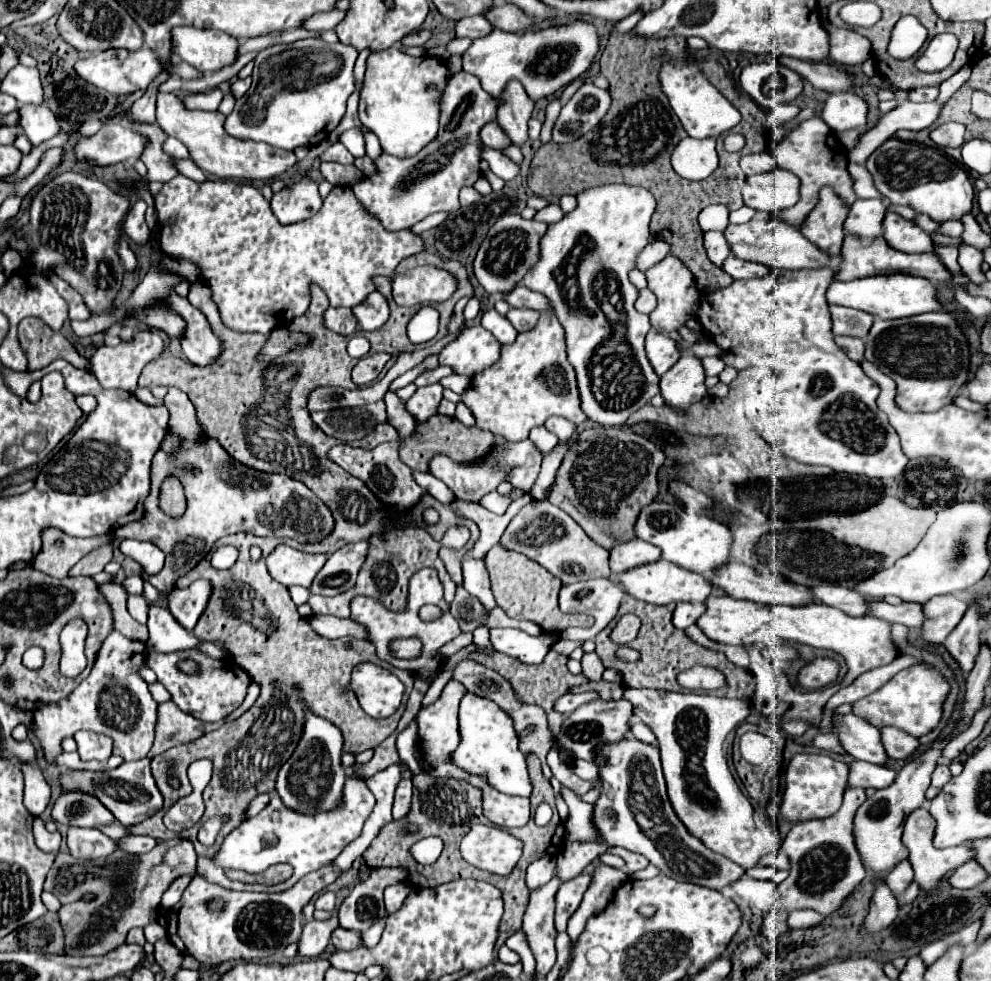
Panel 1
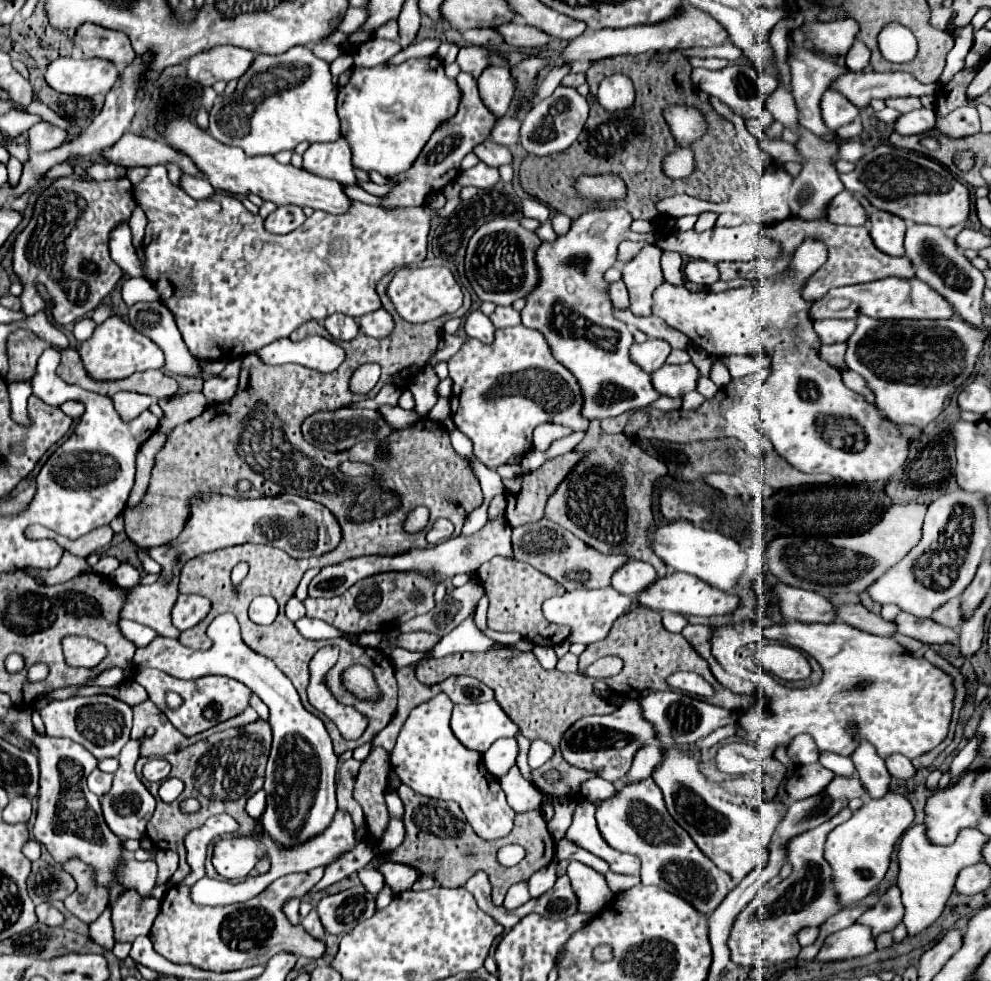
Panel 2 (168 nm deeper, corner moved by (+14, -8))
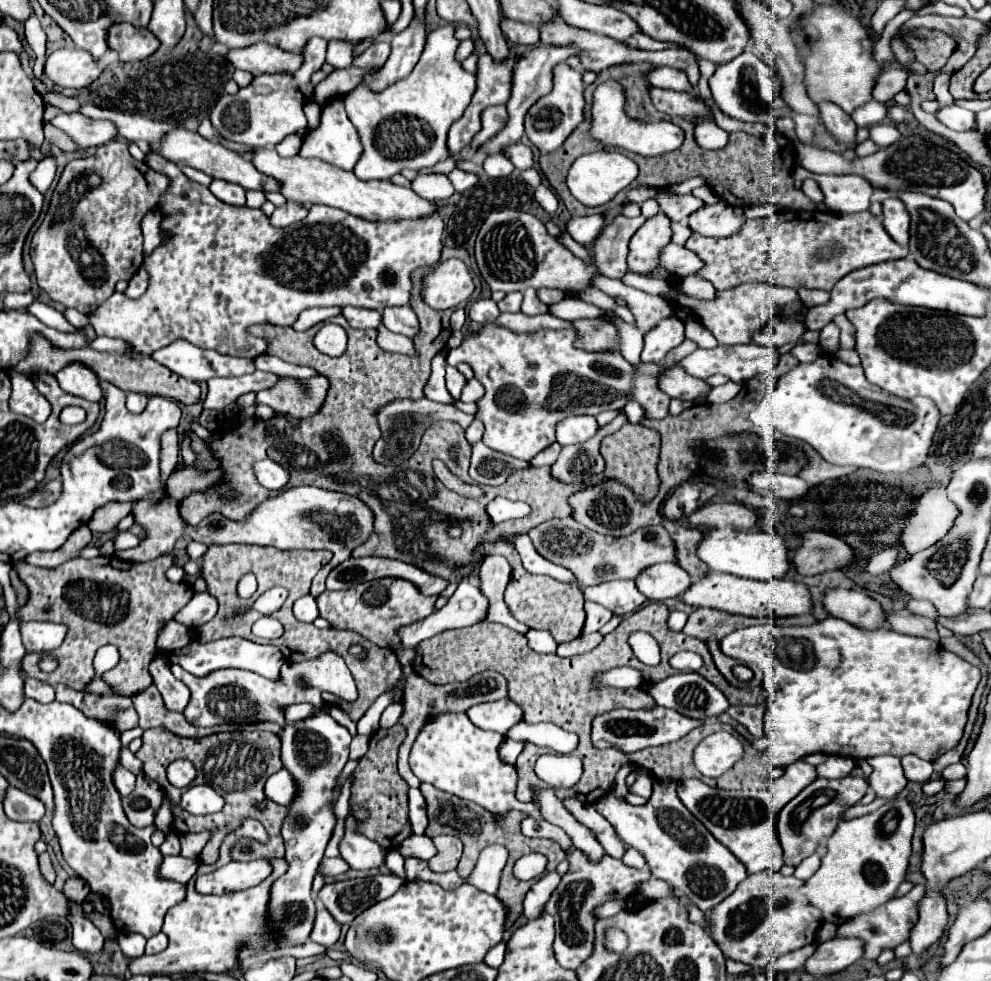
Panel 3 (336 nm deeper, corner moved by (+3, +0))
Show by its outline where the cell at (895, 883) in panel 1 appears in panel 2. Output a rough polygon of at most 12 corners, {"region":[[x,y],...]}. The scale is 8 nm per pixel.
{"region":[[891,887],[857,923],[873,939],[903,921],[901,891]]}

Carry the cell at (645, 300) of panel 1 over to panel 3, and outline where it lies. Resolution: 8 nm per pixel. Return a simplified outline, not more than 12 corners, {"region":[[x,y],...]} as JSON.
{"region":[[646,217],[616,219],[596,241],[604,277],[628,273],[628,243]]}

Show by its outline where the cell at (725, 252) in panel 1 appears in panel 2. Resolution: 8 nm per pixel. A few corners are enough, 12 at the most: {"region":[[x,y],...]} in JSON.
{"region":[[711,211],[701,213],[694,226],[695,231],[712,229],[717,214]]}

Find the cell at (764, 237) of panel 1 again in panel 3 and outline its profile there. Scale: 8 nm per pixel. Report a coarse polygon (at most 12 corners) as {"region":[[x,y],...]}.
{"region":[[720,201],[688,217],[704,237],[732,237],[746,217]]}

